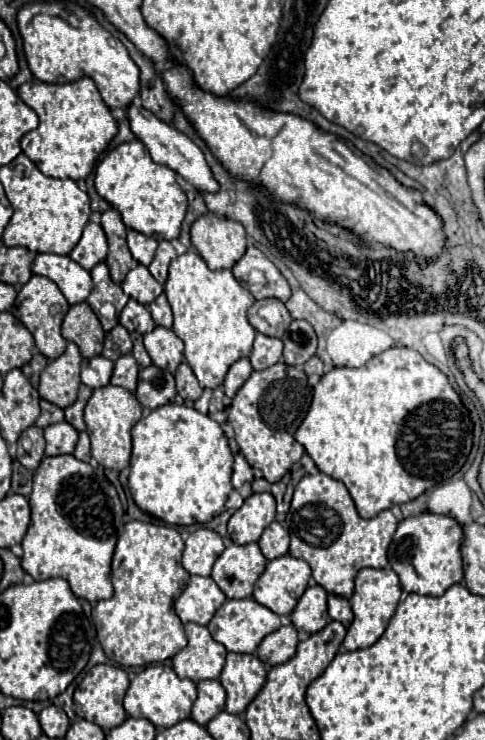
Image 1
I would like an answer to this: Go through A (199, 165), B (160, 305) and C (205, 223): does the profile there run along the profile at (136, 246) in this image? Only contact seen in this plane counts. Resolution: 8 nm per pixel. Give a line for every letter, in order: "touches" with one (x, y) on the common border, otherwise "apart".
A: apart
B: apart
C: apart

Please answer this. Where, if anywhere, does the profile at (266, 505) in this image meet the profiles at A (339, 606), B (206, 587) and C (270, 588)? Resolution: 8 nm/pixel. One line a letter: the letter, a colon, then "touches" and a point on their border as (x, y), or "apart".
A: apart
B: apart
C: apart

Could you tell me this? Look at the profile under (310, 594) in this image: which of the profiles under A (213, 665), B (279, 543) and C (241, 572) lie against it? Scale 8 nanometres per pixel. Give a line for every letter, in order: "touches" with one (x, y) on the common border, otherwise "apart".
A: apart
B: apart
C: apart

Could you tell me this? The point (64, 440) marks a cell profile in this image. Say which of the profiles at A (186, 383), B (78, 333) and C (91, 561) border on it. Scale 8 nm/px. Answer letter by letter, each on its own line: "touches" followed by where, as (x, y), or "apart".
A: apart
B: apart
C: touches (59, 455)

